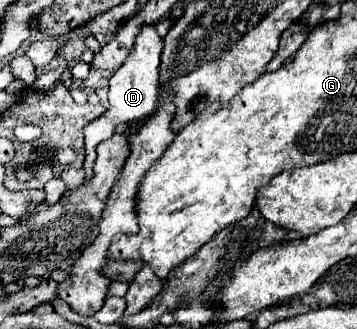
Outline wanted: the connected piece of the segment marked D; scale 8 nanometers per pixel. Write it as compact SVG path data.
M144 24L134 40L134 46L126 58L126 62L116 68L112 72L110 78L110 92L108 92L108 100L110 100L110 108L92 124L88 124L84 128L84 142L86 142L86 158L84 158L84 170L86 170L86 180L90 180L94 176L92 166L96 160L96 146L102 140L108 140L114 134L114 128L118 124L128 124L128 122L138 122L148 118L156 108L156 96L158 96L158 66L160 66L160 54L162 54L162 38L156 32L154 24Z

